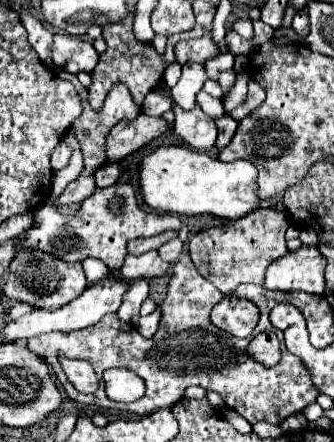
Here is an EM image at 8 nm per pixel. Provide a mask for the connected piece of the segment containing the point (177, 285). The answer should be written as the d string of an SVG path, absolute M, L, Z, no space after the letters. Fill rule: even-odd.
M182 253L180 259L172 265L170 275L170 291L162 305L162 321L160 329L152 339L140 337L134 325L124 325L122 321L116 321L116 313L104 315L102 321L98 321L92 327L62 333L42 333L32 339L28 339L28 349L42 357L62 383L66 395L78 403L98 405L98 407L110 407L120 411L130 411L136 415L148 415L156 409L172 407L176 401L182 399L184 391L190 385L216 391L222 395L224 403L240 413L250 425L258 421L268 421L272 425L278 425L288 415L300 413L306 405L314 403L318 393L312 389L312 381L308 377L308 371L304 371L302 361L292 355L284 343L282 343L282 361L272 367L264 369L262 365L256 365L248 353L238 353L238 341L236 337L216 329L210 323L210 309L218 303L220 291L206 281L196 267L192 265L192 259L188 253ZM62 351L70 359L84 359L90 361L94 367L94 373L100 379L100 387L96 393L86 395L74 389L74 385L64 375L56 353ZM112 367L124 367L138 377L146 381L146 395L138 399L136 403L114 403L104 393L104 381L102 373Z

